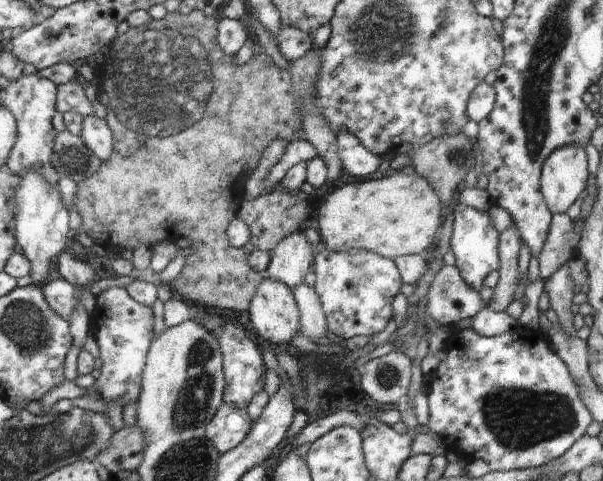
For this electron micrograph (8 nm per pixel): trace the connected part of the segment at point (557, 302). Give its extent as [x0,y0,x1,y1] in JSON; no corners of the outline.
[544,263,576,335]

